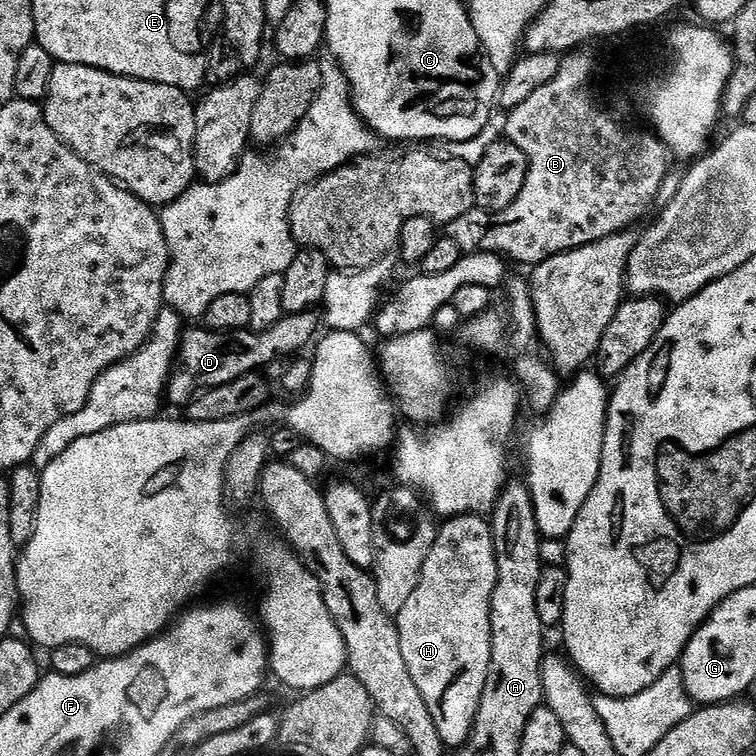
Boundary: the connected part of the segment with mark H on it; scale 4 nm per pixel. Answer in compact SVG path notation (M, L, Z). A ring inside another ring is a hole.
M480 514L445 519L439 525L430 554L426 554L418 587L394 618L398 638L402 642L402 658L406 658L410 678L414 678L414 686L418 686L422 698L426 698L434 726L438 726L438 734L448 750L464 747L476 721L478 706L482 702L482 690L486 690L492 649L490 606L497 582L498 568L494 558L491 523Z

